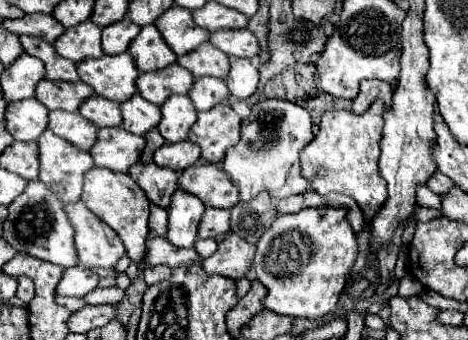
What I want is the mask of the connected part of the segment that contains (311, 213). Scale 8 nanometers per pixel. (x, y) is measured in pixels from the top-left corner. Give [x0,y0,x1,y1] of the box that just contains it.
[253,208,357,320]

